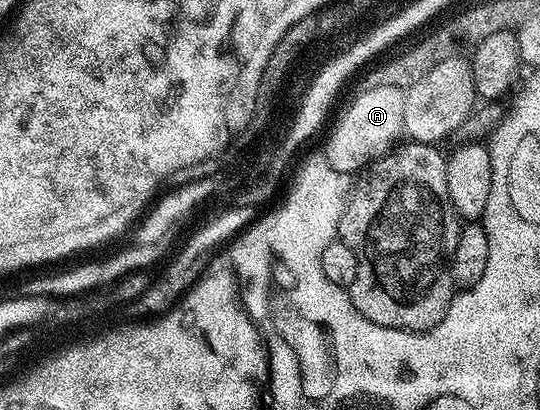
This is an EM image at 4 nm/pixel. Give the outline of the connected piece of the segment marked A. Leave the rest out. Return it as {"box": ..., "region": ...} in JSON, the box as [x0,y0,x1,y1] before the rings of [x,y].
{"box":[324,86,404,174],"region":[[[376,86],[362,88],[359,96],[346,108],[346,113],[338,120],[338,125],[330,132],[326,140],[324,158],[332,170],[347,174],[358,174],[367,166],[386,155],[399,143],[398,135],[404,132],[404,98],[403,89],[396,86]]]}

